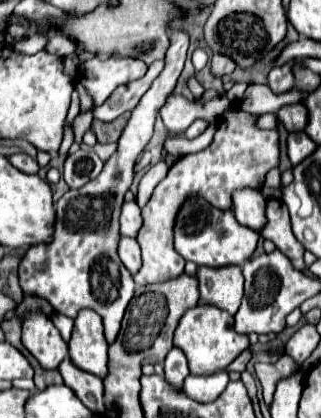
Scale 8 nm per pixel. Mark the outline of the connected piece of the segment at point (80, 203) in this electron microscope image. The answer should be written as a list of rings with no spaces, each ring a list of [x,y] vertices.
[[[169,27],[169,49],[165,53],[165,67],[131,113],[131,119],[121,133],[115,155],[105,163],[103,171],[93,181],[89,181],[81,189],[69,189],[55,203],[55,231],[51,243],[31,245],[19,263],[19,283],[23,293],[45,297],[55,311],[71,319],[75,319],[77,311],[83,307],[93,309],[103,319],[105,337],[109,343],[115,341],[121,329],[123,313],[133,299],[135,289],[133,275],[125,269],[117,255],[119,213],[123,205],[123,195],[131,187],[133,165],[153,135],[155,117],[167,95],[175,89],[177,77],[183,71],[187,47],[187,31]]]

